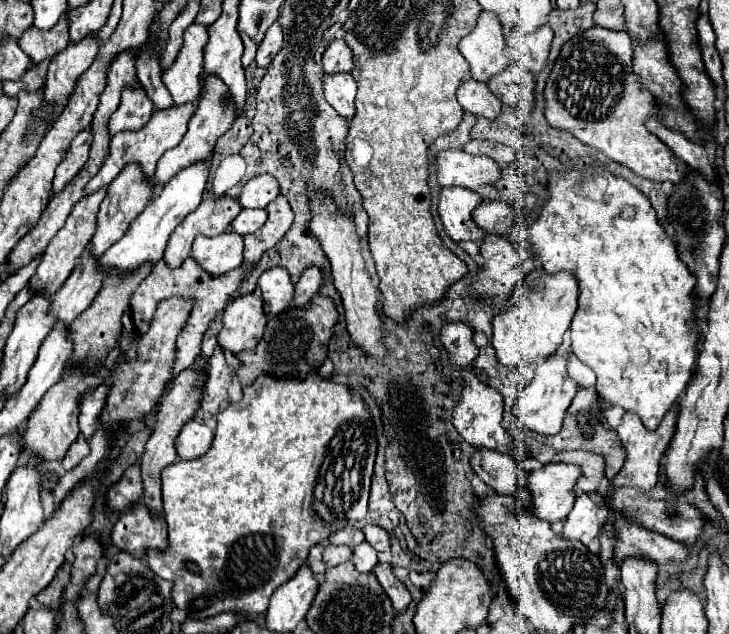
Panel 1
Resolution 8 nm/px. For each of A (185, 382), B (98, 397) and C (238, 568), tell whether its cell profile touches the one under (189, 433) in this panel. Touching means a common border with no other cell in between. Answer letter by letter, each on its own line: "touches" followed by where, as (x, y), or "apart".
A: touches (176, 438)
B: apart
C: touches (202, 454)

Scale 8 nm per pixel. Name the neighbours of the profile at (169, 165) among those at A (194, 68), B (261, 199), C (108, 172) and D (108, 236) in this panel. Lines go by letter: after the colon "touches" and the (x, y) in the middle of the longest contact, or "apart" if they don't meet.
A: touches (201, 88)
B: apart
C: touches (176, 144)
D: touches (151, 184)

